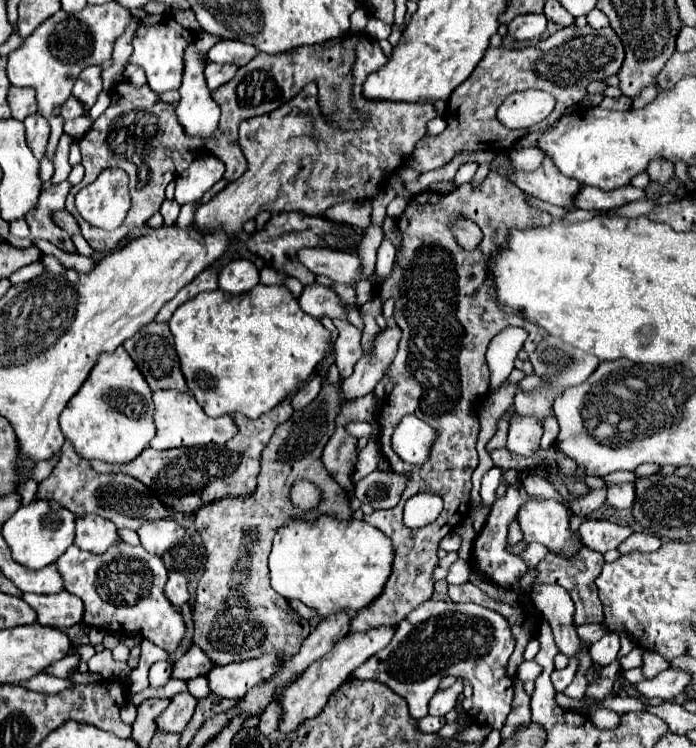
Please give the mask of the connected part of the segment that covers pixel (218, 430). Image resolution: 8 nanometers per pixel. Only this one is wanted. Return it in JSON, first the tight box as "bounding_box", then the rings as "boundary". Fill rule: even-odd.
{"bounding_box":[150,390,236,450],"boundary":[[[156,390],[154,392],[154,422],[156,422],[156,438],[150,442],[156,450],[168,450],[178,446],[204,446],[204,444],[224,444],[236,434],[236,422],[232,416],[220,416],[220,418],[208,418],[202,410],[196,398],[192,398],[190,392],[180,390]]]}

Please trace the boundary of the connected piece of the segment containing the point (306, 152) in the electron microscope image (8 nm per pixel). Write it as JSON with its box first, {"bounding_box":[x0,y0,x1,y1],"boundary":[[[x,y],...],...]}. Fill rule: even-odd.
{"bounding_box":[194,34,436,240],"boundary":[[[358,34],[350,104],[356,112],[368,114],[358,130],[344,130],[338,124],[332,128],[314,128],[314,118],[322,116],[316,82],[306,84],[298,96],[274,112],[242,122],[240,146],[248,160],[248,168],[236,182],[230,182],[210,202],[196,210],[194,224],[204,228],[224,226],[228,236],[236,240],[242,234],[242,224],[264,210],[300,210],[320,216],[334,204],[346,200],[376,198],[384,186],[388,186],[392,172],[408,162],[416,142],[426,134],[426,124],[436,118],[436,108],[432,104],[364,102],[362,82],[366,80],[366,74],[380,68],[384,60],[386,56],[376,38]]]}

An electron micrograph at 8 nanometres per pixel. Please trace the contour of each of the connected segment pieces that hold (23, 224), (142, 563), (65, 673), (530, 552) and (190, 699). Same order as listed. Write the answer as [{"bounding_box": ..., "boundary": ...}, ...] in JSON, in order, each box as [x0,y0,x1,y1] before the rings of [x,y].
[{"bounding_box":[10,219,30,238],"boundary":[[[25,219],[14,220],[10,222],[10,232],[18,238],[28,238],[30,236],[30,229],[28,222]]]},{"bounding_box":[56,546,186,654],"boundary":[[[70,546],[56,562],[64,574],[64,588],[84,602],[84,622],[106,632],[138,634],[156,646],[174,654],[186,636],[182,614],[164,596],[168,572],[158,556],[148,554],[142,546],[118,546],[108,554],[88,554]]]},{"bounding_box":[46,652,80,678],"boundary":[[[70,652],[66,658],[54,662],[52,666],[48,666],[48,668],[46,668],[46,674],[54,674],[54,676],[58,676],[58,678],[68,678],[68,676],[76,670],[78,662],[80,662],[80,656],[78,656],[76,652]]]},{"bounding_box":[522,544,548,564],"boundary":[[[530,544],[528,550],[522,554],[522,558],[526,560],[526,564],[538,564],[546,554],[548,554],[548,548],[544,548],[540,544]]]},{"bounding_box":[156,692,198,732],"boundary":[[[182,692],[170,698],[170,706],[160,714],[160,718],[156,718],[158,730],[160,732],[182,732],[194,714],[196,702],[198,700],[188,692]]]}]

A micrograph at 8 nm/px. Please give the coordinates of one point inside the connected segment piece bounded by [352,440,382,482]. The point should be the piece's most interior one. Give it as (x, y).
(368, 458)

